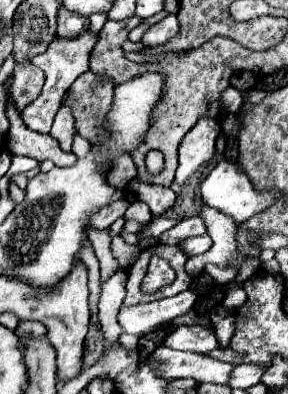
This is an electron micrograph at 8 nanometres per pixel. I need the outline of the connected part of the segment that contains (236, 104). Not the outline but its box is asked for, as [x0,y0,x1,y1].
[222,87,243,113]

